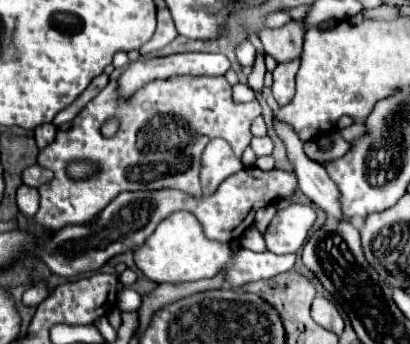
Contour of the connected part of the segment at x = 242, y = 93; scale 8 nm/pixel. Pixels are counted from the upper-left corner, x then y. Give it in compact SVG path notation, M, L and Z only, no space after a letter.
M242 83L233 86L232 95L236 103L249 102L255 99L254 91L249 86Z

